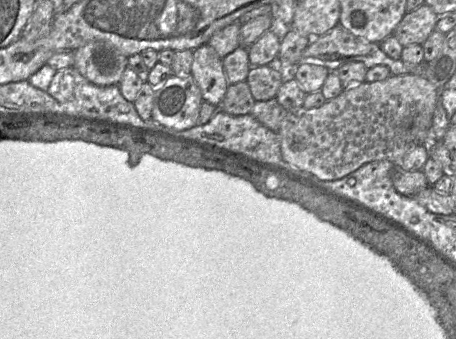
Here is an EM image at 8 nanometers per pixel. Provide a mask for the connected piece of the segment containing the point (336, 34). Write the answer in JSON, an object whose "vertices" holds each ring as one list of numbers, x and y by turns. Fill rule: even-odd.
{"vertices":[[337,24,329,32,322,36,314,37,308,47,304,50,300,63,317,62,325,65,330,71,335,71,343,64,352,61,359,61,365,64,369,69,376,65,383,65,389,68,392,75,405,74,423,74,426,63,421,65,409,65,402,59,393,59,389,57,382,49,379,43,370,42,362,37,355,36,345,27]]}

